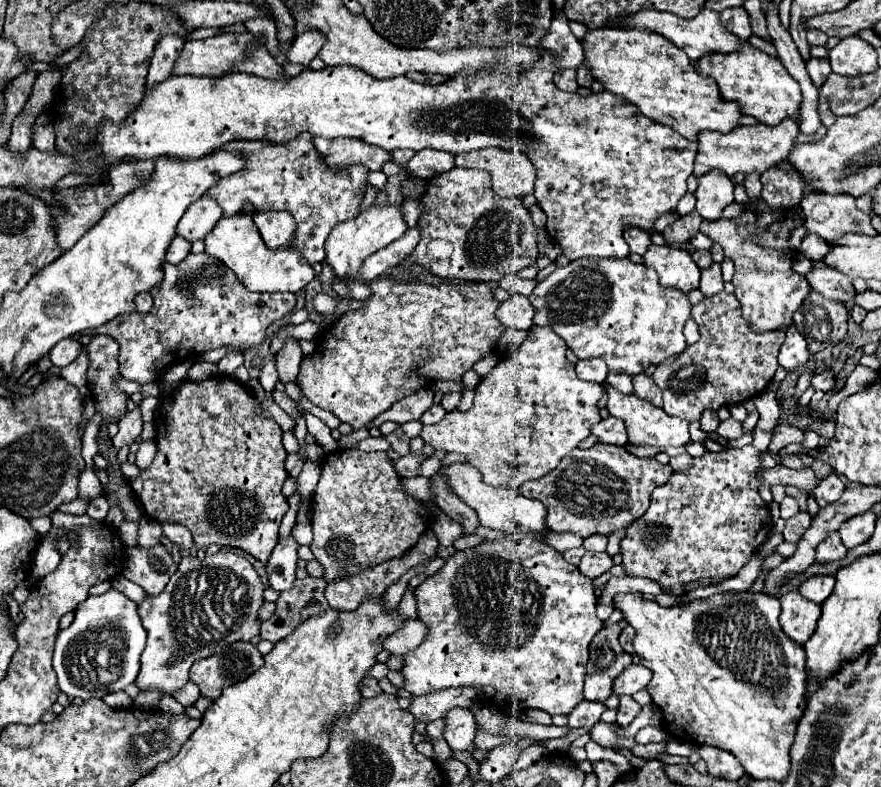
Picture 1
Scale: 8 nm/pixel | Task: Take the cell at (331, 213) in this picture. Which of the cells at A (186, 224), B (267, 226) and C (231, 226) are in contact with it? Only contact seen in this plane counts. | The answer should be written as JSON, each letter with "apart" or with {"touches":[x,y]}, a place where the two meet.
{"A":{"touches":[217,202]},"B":{"touches":[288,213]},"C":{"touches":[301,254]}}

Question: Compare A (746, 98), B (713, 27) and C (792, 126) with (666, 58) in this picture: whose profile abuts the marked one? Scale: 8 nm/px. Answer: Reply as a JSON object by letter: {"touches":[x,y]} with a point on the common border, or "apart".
{"A":{"touches":[719,88]},"B":{"touches":[660,35]},"C":{"touches":[716,131]}}

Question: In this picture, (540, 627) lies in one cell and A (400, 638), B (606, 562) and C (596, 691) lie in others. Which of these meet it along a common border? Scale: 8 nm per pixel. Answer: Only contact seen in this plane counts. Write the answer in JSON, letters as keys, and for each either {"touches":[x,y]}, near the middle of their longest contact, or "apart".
{"A":{"touches":[422,640]},"B":{"touches":[583,573]},"C":{"touches":[587,660]}}

